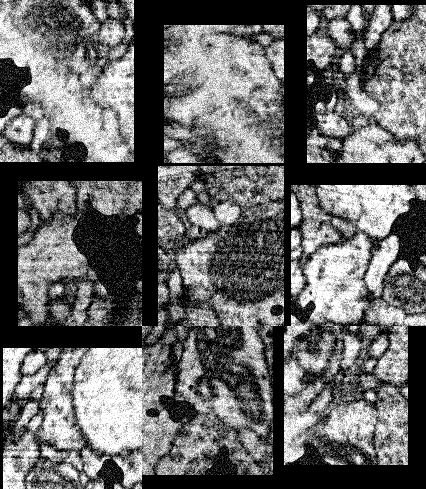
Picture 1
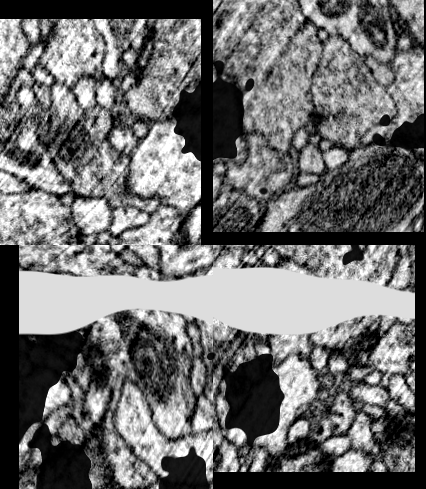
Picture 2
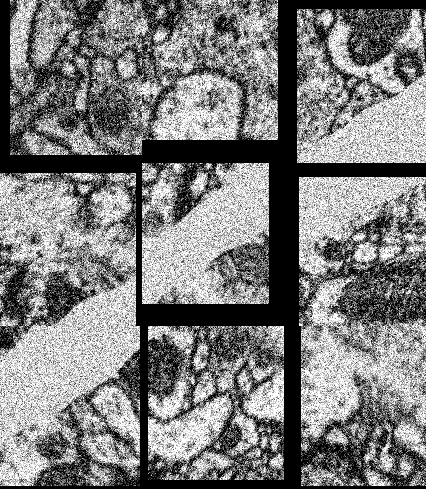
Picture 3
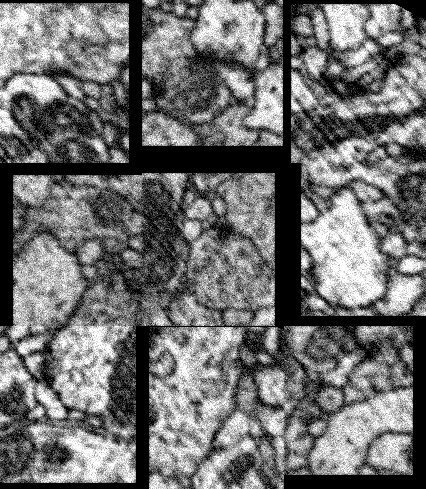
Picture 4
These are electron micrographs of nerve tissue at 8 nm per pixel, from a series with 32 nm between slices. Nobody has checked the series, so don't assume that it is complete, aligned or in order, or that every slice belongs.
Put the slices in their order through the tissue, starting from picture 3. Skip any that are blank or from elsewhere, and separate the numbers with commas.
3, 2, 4, 1

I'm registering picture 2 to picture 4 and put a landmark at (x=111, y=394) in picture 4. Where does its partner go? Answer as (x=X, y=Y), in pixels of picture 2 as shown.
(x=390, y=226)

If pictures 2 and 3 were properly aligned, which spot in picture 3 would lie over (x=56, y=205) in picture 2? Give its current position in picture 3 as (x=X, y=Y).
(x=72, y=192)

